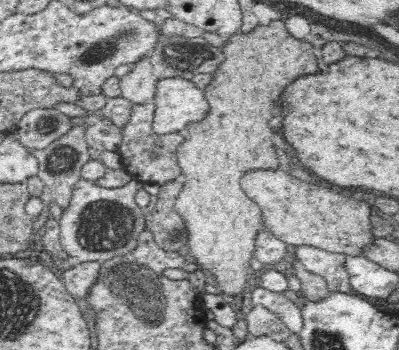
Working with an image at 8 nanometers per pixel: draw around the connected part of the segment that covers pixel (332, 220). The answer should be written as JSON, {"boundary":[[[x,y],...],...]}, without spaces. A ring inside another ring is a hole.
{"boundary":[[[255,170],[243,178],[243,190],[258,204],[263,214],[266,230],[256,238],[255,258],[262,264],[279,264],[287,252],[287,244],[312,246],[337,254],[363,256],[374,243],[374,226],[371,215],[375,213],[371,200],[357,200],[343,195],[328,186],[315,186],[301,182],[281,170]]]}

